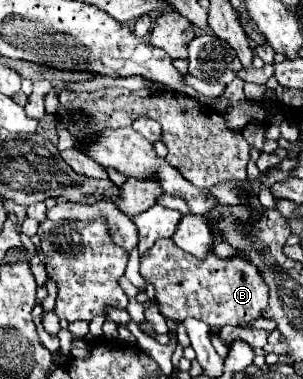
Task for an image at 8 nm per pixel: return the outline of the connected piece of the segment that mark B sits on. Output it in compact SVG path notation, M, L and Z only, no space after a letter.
M172 238L156 240L156 244L142 254L140 274L154 286L160 314L178 324L186 318L198 318L212 328L242 326L258 320L268 308L268 284L252 262L238 256L222 260L214 250L202 260L178 248Z

